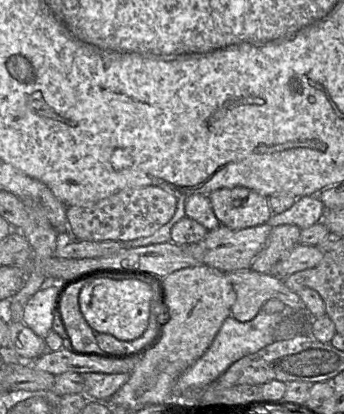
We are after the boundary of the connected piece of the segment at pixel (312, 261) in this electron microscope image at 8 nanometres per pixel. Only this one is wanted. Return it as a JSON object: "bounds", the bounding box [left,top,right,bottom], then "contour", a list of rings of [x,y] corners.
{"bounds":[273,244,323,279],"contour":[[[298,244],[286,259],[274,266],[273,275],[285,279],[296,272],[316,267],[323,256],[316,246]]]}

